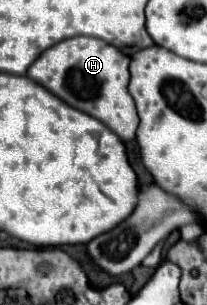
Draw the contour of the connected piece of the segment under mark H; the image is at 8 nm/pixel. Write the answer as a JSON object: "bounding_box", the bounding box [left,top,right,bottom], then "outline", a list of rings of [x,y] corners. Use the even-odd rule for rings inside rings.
{"bounding_box":[28,36,138,142],"outline":[[[76,36],[46,50],[28,68],[28,76],[58,96],[62,102],[104,122],[122,142],[130,142],[136,136],[138,114],[136,104],[128,94],[128,64],[130,58],[108,42],[90,36]]]}

